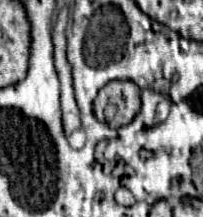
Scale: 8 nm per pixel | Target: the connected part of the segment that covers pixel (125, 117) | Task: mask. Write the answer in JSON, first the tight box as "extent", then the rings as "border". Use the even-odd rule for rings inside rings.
{"extent":[95,81,141,127],"border":[[[109,81],[97,95],[99,101],[95,101],[95,113],[101,115],[103,107],[115,105],[117,113],[109,121],[111,127],[121,127],[133,121],[133,117],[141,109],[141,89],[133,81]]]}

